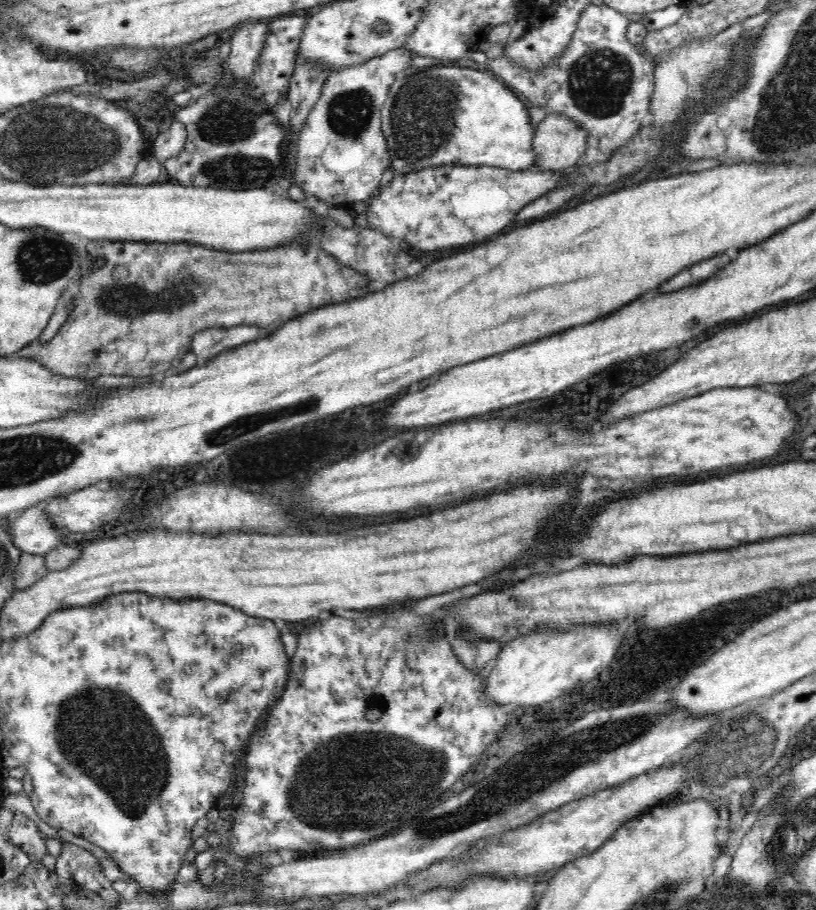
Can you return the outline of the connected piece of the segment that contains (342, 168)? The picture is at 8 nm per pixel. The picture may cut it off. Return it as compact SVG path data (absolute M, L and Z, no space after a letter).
M400 47L362 64L344 66L331 72L324 83L320 98L312 108L310 115L298 138L297 166L291 178L305 194L311 194L323 200L330 207L342 203L355 203L368 200L374 190L380 187L380 180L392 158L388 154L387 140L381 125L381 116L389 88L398 76L410 70L413 52Z

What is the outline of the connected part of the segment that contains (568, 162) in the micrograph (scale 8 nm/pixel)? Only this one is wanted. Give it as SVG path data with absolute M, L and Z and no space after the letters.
M548 115L536 128L532 141L536 160L533 166L538 172L558 172L568 166L574 166L580 160L587 147L588 133L573 120L564 115Z

